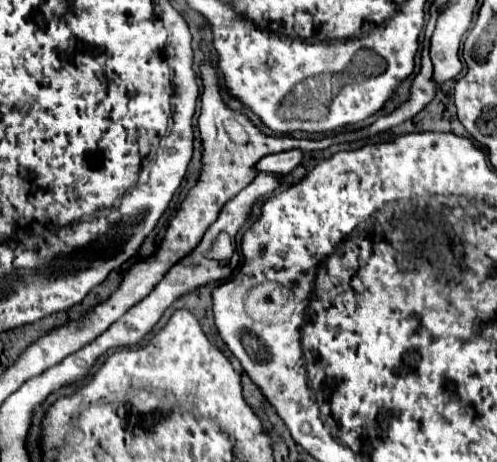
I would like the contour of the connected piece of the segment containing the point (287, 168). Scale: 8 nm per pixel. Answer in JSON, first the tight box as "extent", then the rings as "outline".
{"extent":[257,149,303,175],"outline":[[[289,149],[289,151],[281,151],[277,155],[267,155],[257,163],[259,171],[267,171],[267,173],[277,173],[277,175],[287,175],[291,173],[303,159],[303,151],[299,149]]]}

